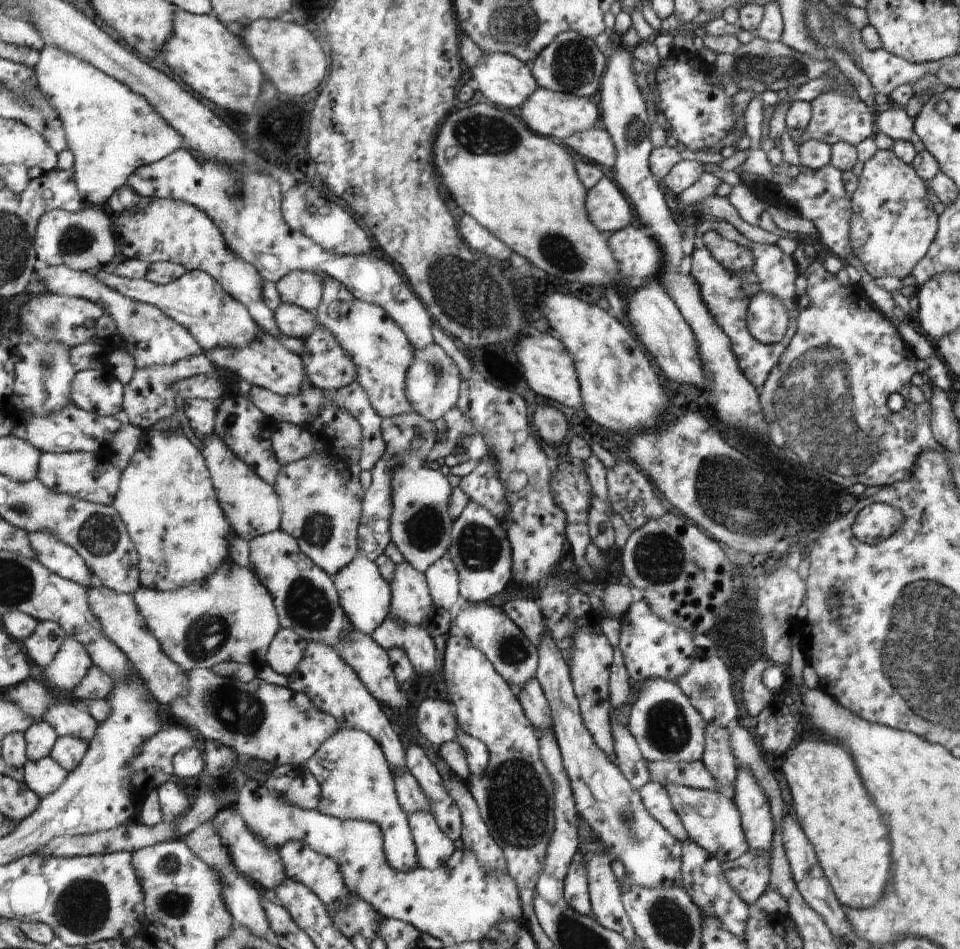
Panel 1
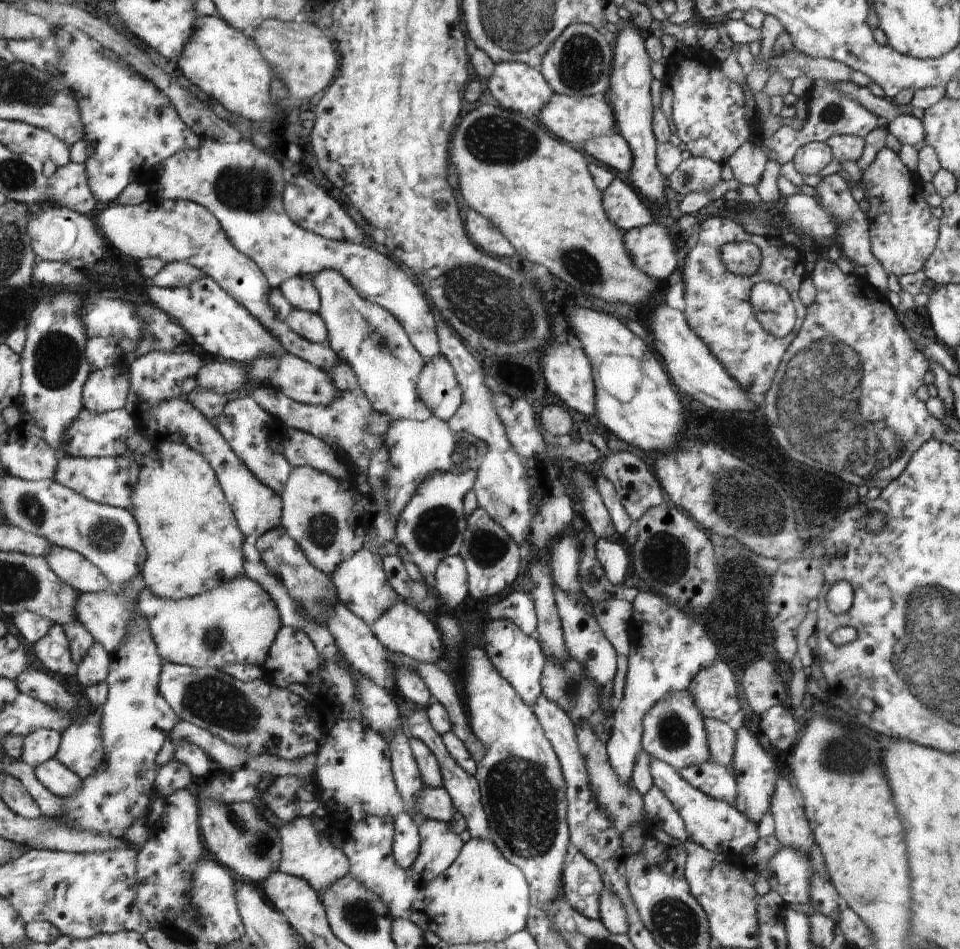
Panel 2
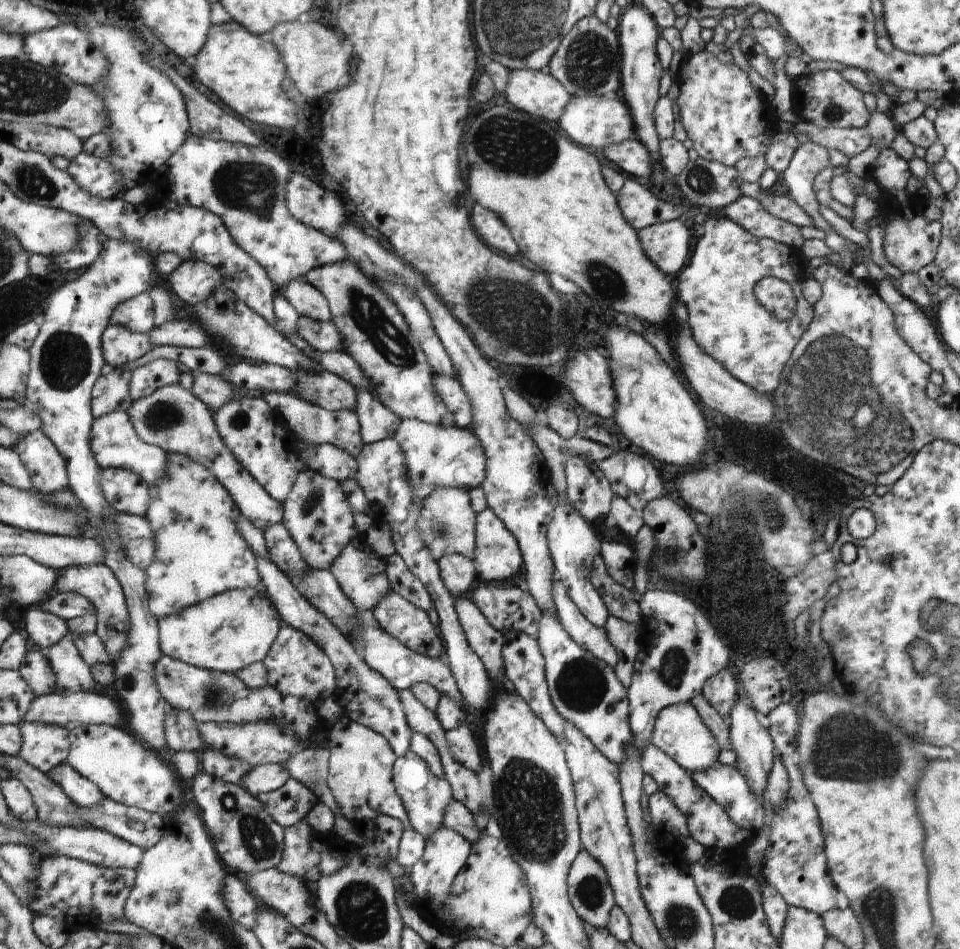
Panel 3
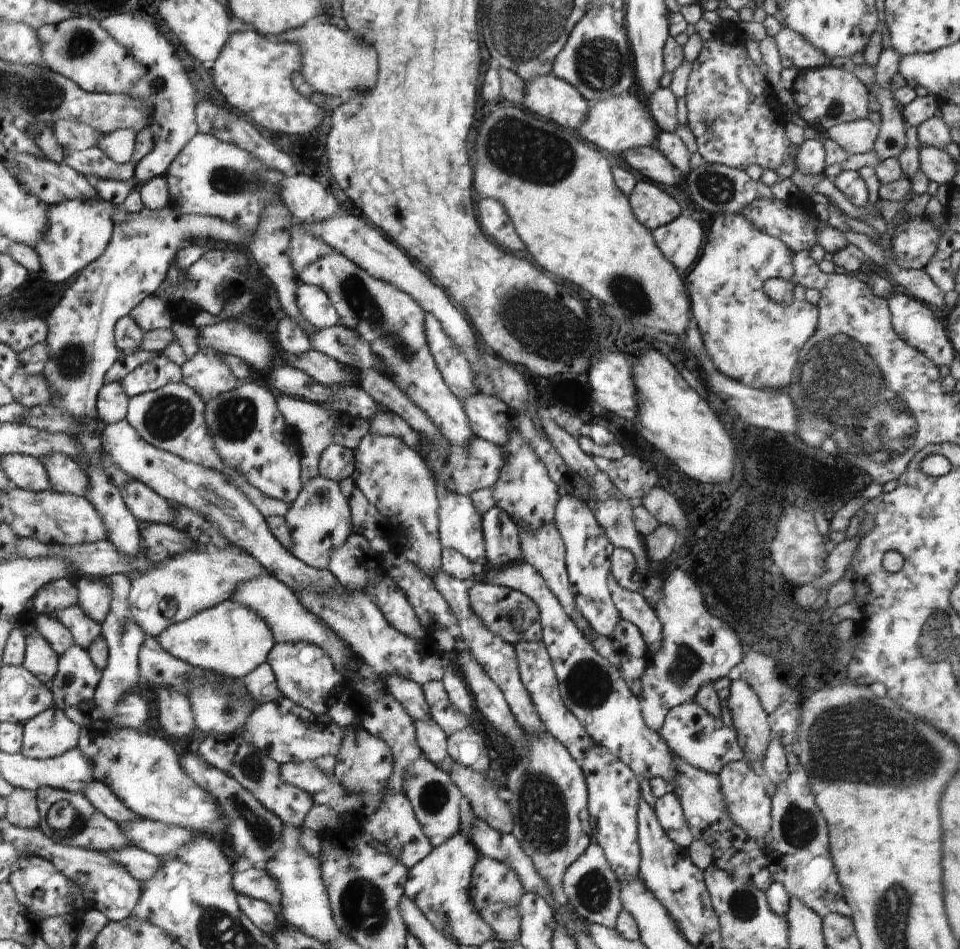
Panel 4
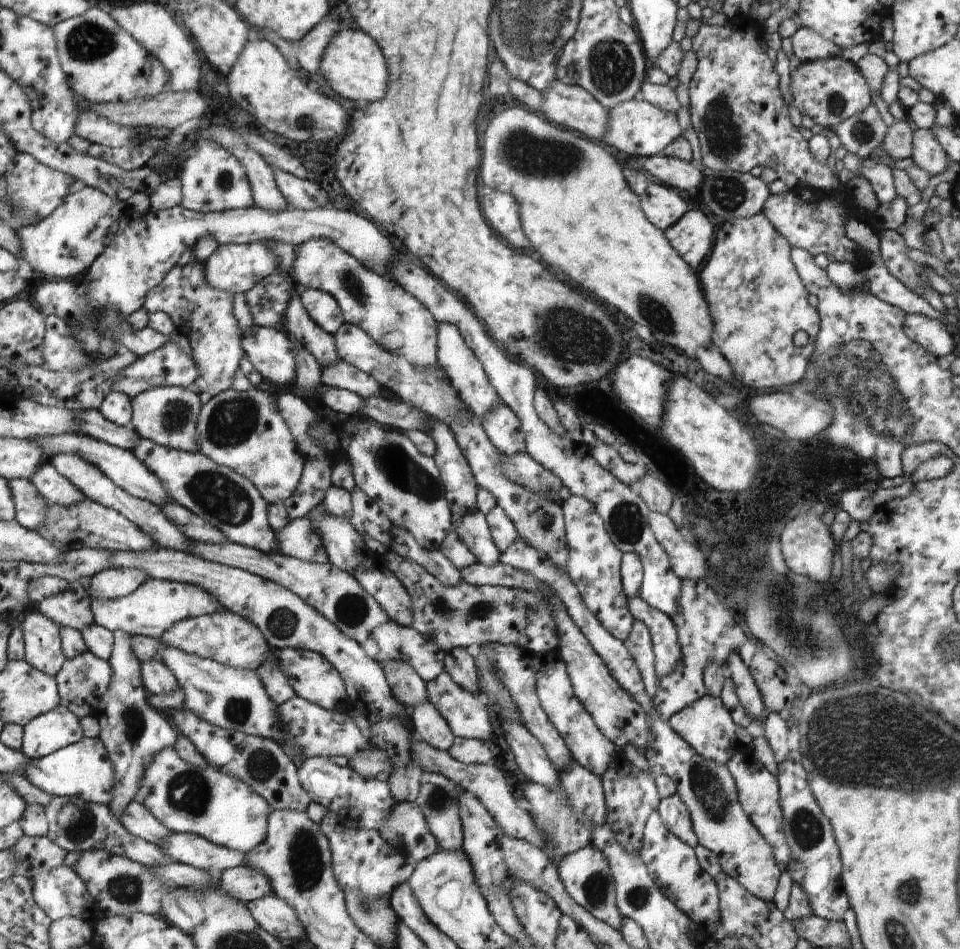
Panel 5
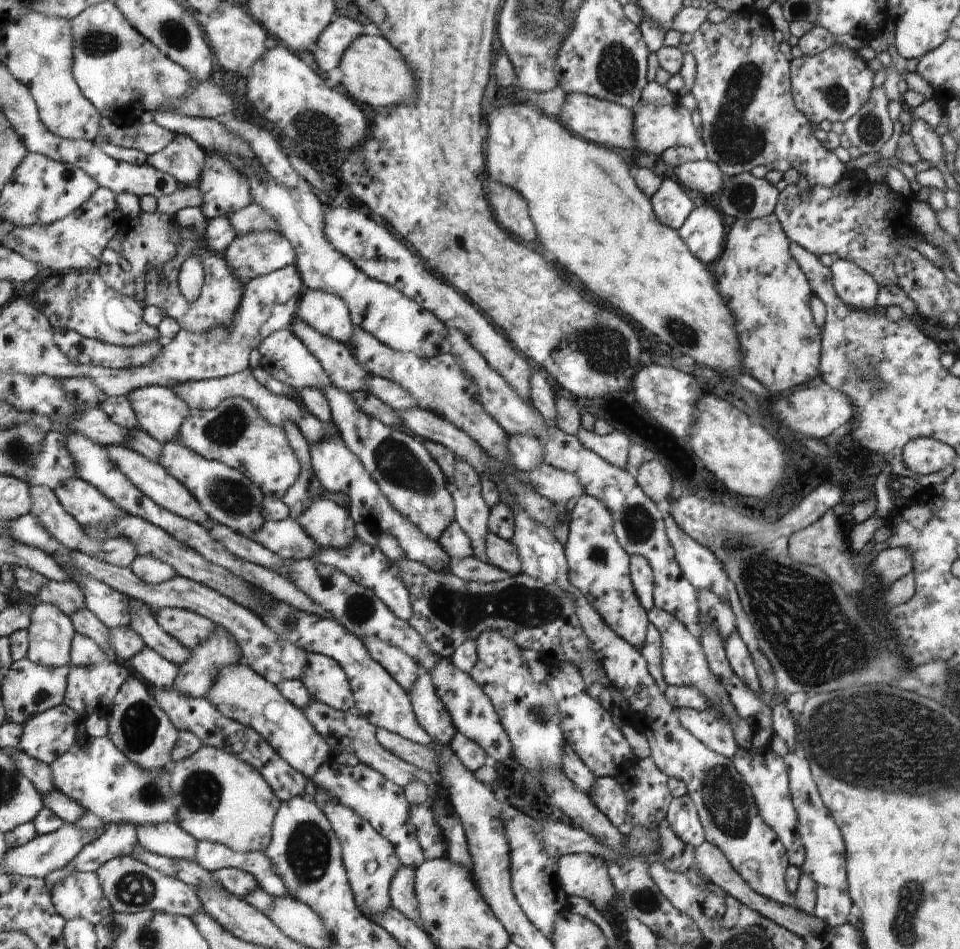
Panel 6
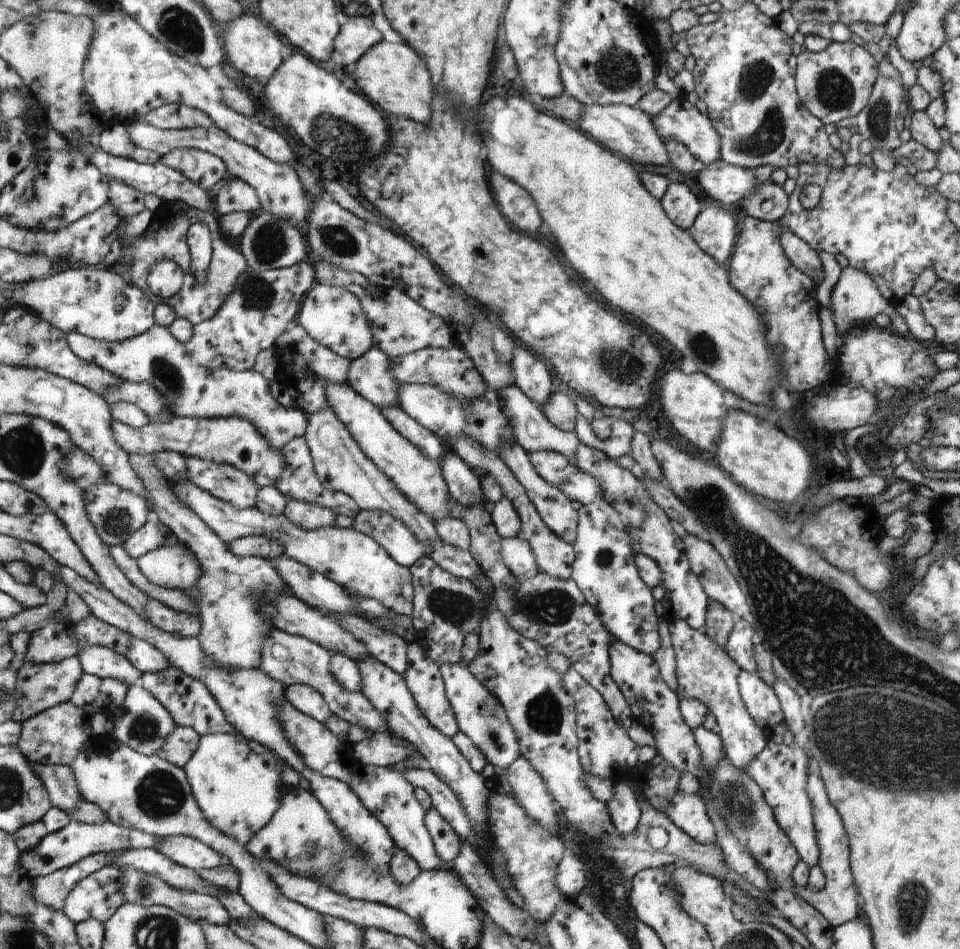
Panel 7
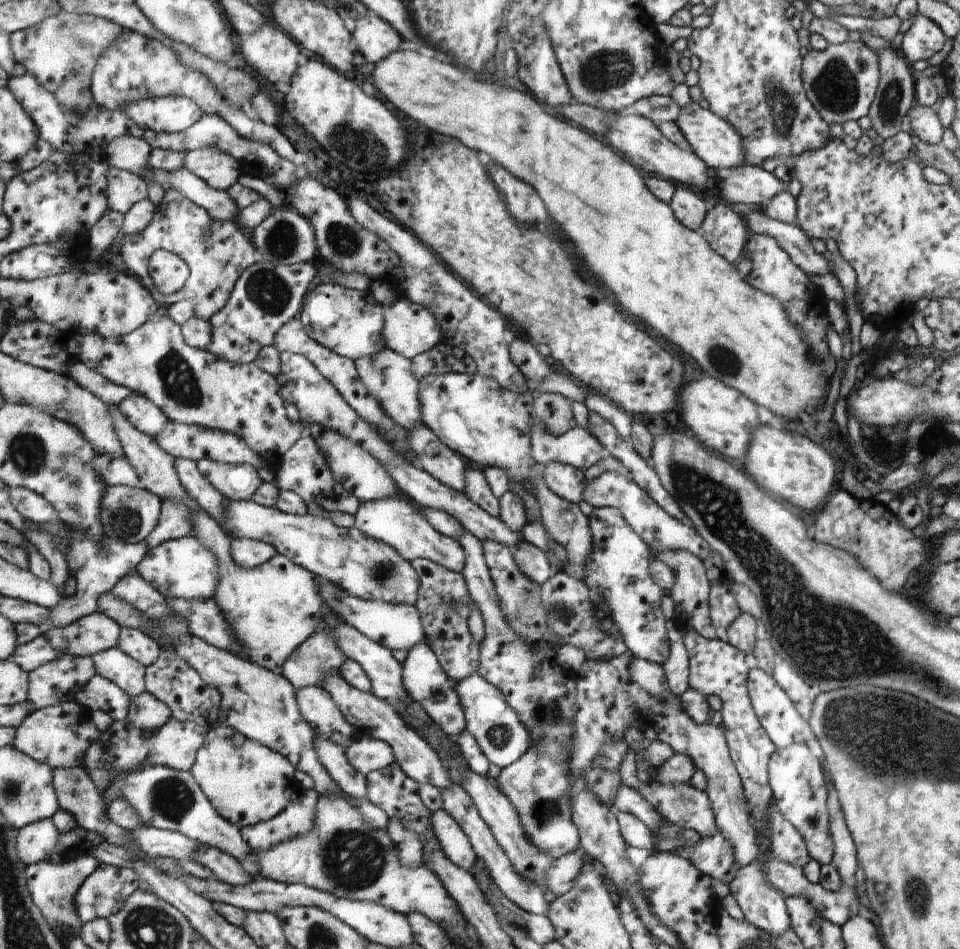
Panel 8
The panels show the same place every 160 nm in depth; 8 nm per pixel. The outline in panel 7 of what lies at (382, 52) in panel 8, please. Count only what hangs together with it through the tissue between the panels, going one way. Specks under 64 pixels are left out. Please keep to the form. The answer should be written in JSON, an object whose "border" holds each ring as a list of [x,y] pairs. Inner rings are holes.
{"border":[[[368,16],[348,18],[339,36],[335,38],[334,51],[342,54],[345,66],[356,64],[368,50],[382,42],[382,33],[374,27],[372,19]]]}

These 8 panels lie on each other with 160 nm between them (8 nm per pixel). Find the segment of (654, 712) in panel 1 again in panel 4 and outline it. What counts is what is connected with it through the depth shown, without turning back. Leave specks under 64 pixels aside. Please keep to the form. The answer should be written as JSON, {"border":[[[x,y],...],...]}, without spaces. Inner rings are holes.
{"border":[[[695,701],[672,708],[660,728],[660,736],[666,740],[669,750],[676,752],[684,762],[694,768],[706,770],[708,774],[720,773],[730,760],[743,760],[740,748],[736,746],[737,733],[723,722],[721,716],[712,716],[708,710],[698,706]]]}

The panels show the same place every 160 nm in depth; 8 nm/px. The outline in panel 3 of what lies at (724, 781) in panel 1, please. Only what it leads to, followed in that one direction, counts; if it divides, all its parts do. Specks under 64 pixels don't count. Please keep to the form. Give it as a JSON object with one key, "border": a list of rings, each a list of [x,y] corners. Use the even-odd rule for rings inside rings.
{"border":[[[696,693],[690,700],[692,706],[696,707],[700,718],[704,721],[706,727],[720,745],[721,750],[730,750],[732,748],[729,737],[729,725],[725,720],[725,714],[719,713],[709,701],[702,696],[702,693]]]}

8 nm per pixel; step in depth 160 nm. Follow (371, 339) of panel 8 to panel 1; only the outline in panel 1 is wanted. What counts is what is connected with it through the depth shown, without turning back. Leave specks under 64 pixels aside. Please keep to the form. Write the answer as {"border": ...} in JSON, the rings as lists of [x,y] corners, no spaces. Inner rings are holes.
{"border":[[[292,271],[275,282],[282,303],[314,312],[323,298],[323,280],[316,273]]]}

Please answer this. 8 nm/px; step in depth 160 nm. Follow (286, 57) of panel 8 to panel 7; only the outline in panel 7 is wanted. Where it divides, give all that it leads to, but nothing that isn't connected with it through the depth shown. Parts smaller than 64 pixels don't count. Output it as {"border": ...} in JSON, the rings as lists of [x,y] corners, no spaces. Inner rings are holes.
{"border":[[[244,13],[238,18],[232,18],[228,24],[224,24],[222,30],[224,30],[222,32],[224,34],[224,46],[228,50],[228,60],[232,60],[232,66],[247,74],[248,77],[257,78],[267,83],[272,78],[272,74],[276,74],[280,66],[284,64],[286,56],[280,54],[280,48],[282,48],[280,38],[260,18],[254,18],[250,14]]]}

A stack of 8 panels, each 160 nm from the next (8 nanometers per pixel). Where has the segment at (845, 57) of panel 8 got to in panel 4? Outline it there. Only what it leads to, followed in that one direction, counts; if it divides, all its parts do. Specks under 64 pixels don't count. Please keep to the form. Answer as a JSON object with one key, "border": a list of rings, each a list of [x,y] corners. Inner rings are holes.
{"border":[[[834,66],[806,68],[798,71],[791,88],[800,117],[820,133],[828,131],[836,124],[868,119],[870,96],[868,89],[852,72]]]}

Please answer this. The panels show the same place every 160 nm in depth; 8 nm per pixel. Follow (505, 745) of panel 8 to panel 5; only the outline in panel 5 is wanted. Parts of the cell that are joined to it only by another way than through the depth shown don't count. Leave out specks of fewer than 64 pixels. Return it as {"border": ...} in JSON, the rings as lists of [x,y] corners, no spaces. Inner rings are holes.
{"border":[[[446,670],[427,683],[427,697],[447,720],[448,726],[455,732],[455,737],[478,739],[490,744],[493,742],[496,729],[492,725],[486,702],[480,700],[479,695],[464,690]]]}

